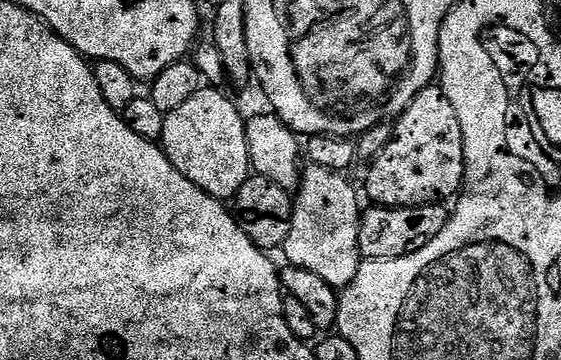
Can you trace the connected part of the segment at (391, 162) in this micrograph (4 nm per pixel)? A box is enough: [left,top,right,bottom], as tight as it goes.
[365,86,465,208]

